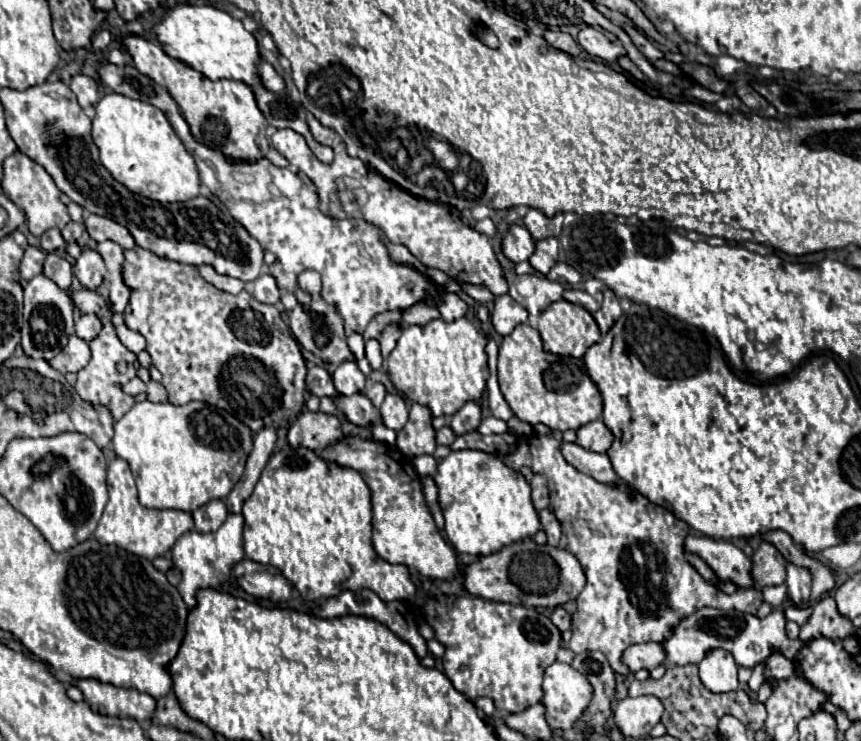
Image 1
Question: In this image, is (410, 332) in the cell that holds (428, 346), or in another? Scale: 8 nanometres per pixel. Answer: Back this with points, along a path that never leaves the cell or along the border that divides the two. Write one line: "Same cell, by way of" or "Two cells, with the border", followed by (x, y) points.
Same cell, by way of (423, 340)

